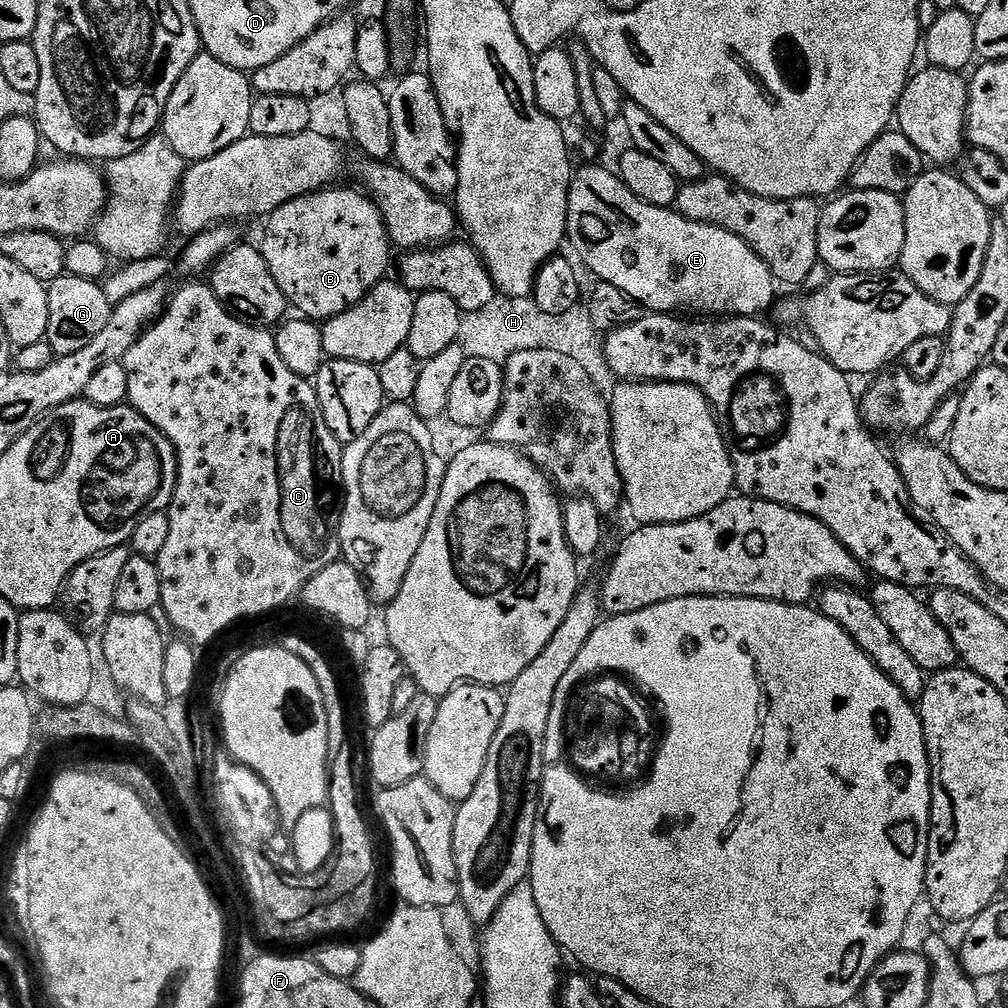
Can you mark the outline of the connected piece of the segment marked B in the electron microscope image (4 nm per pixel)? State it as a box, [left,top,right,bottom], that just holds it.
[262,186,394,322]

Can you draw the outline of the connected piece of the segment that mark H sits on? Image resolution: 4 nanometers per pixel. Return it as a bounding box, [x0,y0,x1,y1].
[458,295,618,393]

